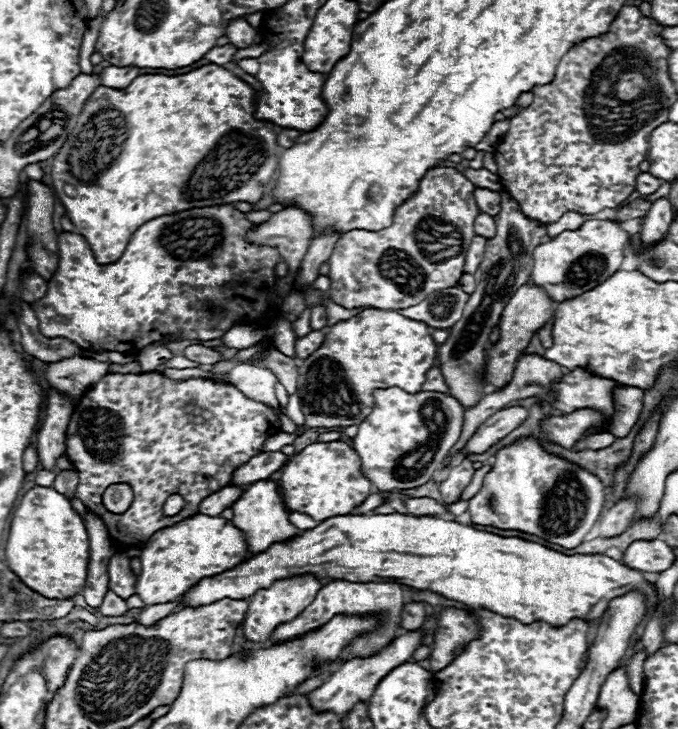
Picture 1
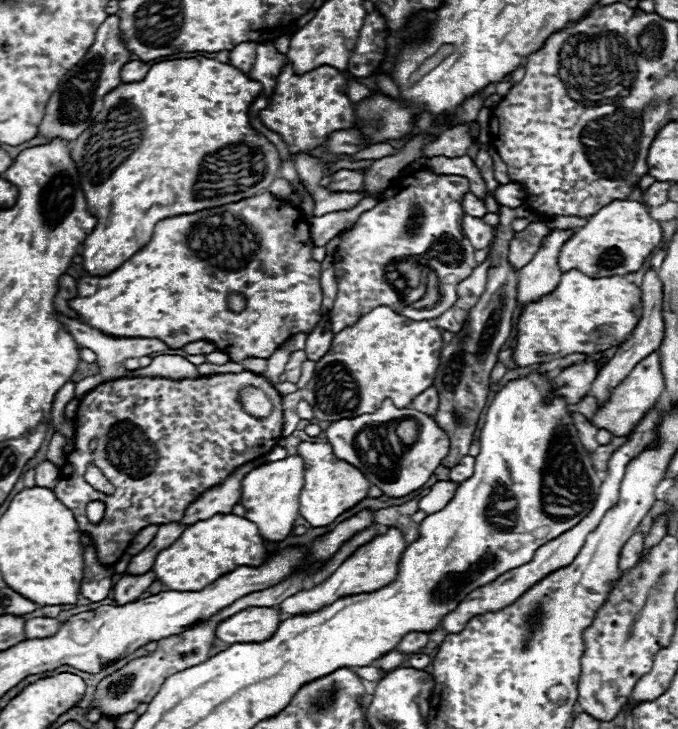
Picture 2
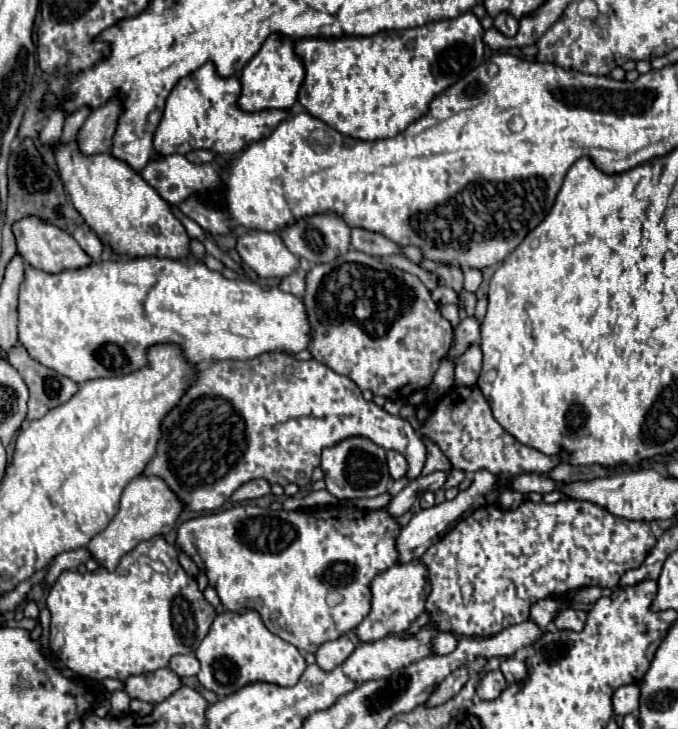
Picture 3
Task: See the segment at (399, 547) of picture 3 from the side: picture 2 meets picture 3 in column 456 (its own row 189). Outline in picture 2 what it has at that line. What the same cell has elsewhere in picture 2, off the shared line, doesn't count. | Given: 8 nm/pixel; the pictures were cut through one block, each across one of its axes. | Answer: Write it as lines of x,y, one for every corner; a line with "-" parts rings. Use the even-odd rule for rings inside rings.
514,182
498,186
494,192
494,198
500,206
508,206
508,208
518,208
524,202
524,190
520,190
520,186
516,186

